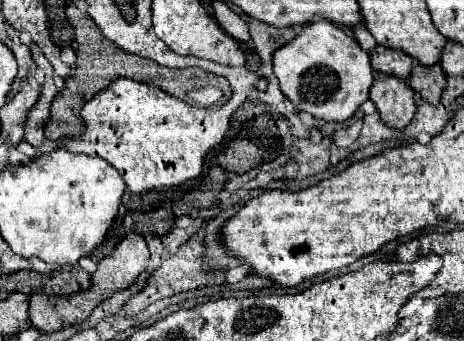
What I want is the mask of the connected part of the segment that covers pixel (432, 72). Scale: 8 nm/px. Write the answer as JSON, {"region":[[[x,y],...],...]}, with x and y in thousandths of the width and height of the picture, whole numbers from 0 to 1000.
{"region":[[[897,179],[888,196],[888,214],[879,226],[879,249],[892,267],[901,267],[909,290],[940,308],[948,296],[948,273],[957,261],[957,249],[961,249],[961,214],[953,208],[948,185],[918,196]]]}

